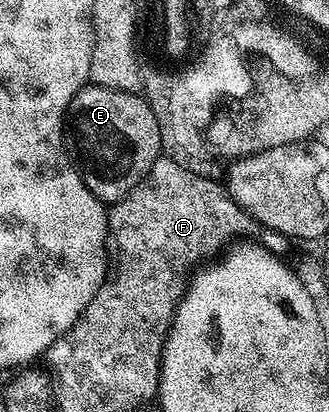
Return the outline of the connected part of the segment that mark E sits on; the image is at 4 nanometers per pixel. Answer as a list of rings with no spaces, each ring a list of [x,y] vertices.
[[[93,83],[72,99],[68,141],[84,183],[103,203],[128,196],[146,178],[162,152],[160,126],[146,99],[137,93],[110,90]]]

